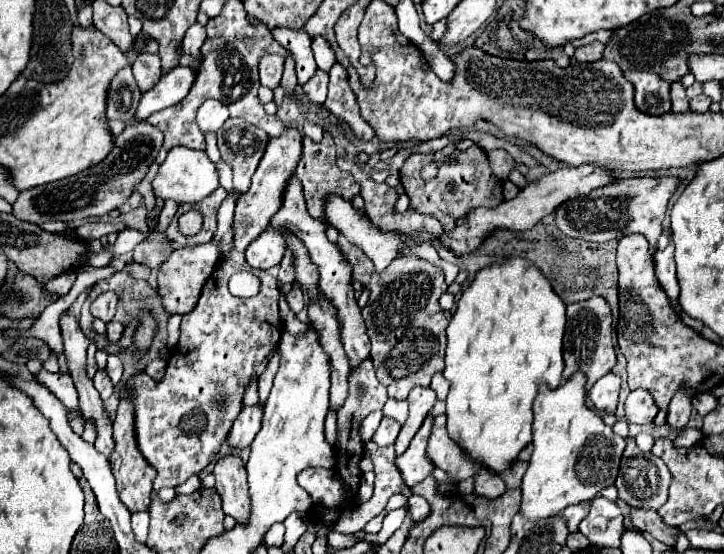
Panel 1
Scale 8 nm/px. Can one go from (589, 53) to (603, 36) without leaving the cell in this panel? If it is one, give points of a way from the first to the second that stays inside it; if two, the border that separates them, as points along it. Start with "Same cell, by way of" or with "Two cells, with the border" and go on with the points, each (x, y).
Two cells, with the border (579, 47), (594, 43), (595, 41), (600, 41), (601, 43), (603, 43), (603, 45), (606, 46)

